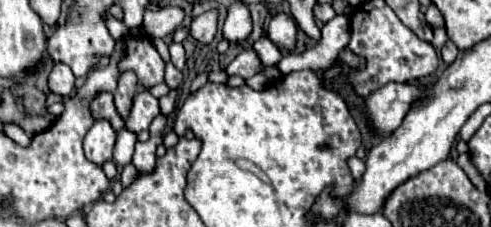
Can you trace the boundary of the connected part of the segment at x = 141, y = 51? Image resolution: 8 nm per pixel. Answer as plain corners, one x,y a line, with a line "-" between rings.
125,36
127,42
127,54
121,60
119,68
121,72
125,70
135,70
139,76
139,84
149,90
155,84
163,82
163,62
155,46
147,36

